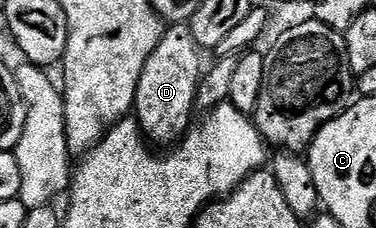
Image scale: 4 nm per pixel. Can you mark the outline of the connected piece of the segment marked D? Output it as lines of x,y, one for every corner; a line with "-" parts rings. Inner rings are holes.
186,23
171,24
164,31
161,42
157,42
157,50
149,54
149,62
145,62
145,70
141,70
141,82
137,82
133,116
152,145
174,146
192,127
191,115
197,112
195,99
205,71
205,63
199,55
199,44

